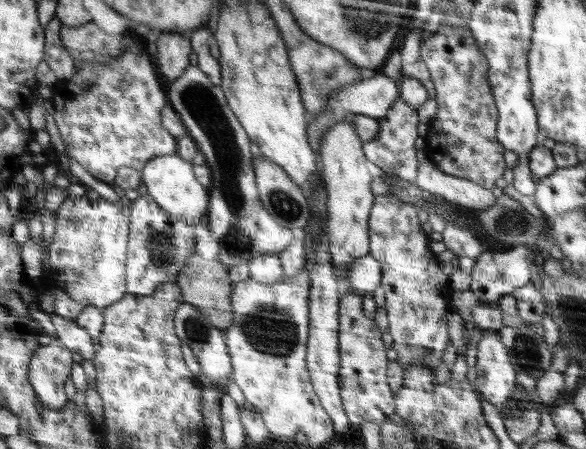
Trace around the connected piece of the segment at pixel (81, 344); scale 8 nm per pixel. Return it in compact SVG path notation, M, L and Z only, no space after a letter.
M57 313L49 314L51 323L55 326L60 341L68 350L80 354L83 360L93 363L97 344L84 328L75 321L58 316Z

